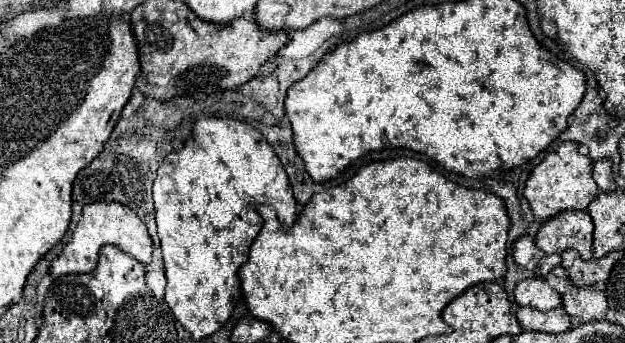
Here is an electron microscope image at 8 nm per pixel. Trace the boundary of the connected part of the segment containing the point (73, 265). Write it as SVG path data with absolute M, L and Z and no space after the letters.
M93 202L93 204L87 204L83 208L83 216L81 216L71 240L65 244L63 252L59 254L59 258L53 260L53 264L49 268L49 276L59 278L63 274L77 274L77 272L85 274L89 270L95 270L97 254L107 244L117 246L119 250L131 254L141 264L151 262L153 242L147 234L145 224L139 220L139 216L119 202Z

